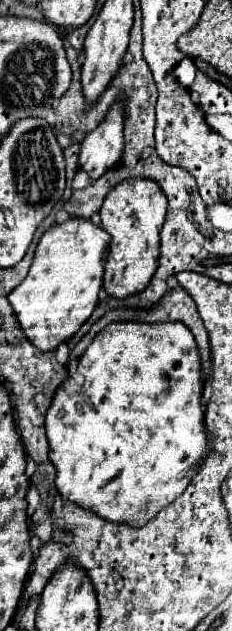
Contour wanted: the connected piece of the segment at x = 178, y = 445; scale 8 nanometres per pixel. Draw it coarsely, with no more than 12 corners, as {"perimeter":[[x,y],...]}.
{"perimeter":[[180,321],[96,333],[46,413],[64,499],[140,527],[212,451]]}

